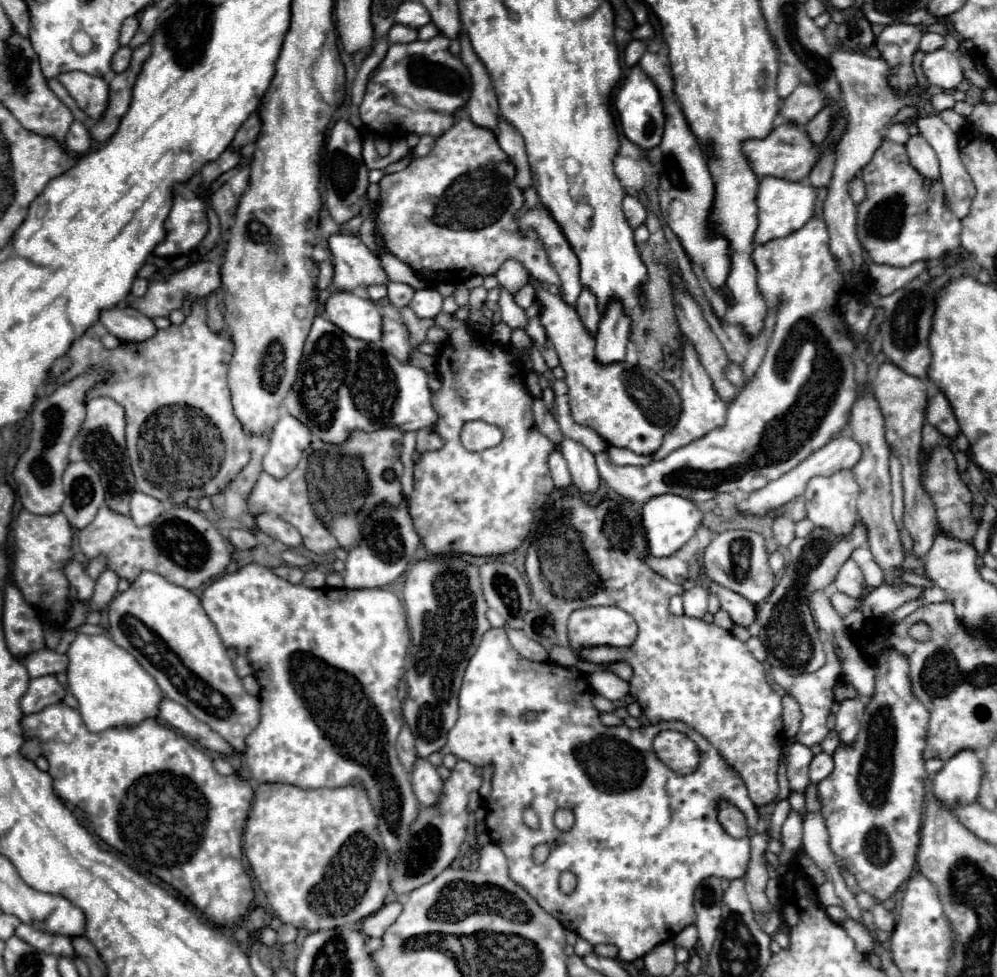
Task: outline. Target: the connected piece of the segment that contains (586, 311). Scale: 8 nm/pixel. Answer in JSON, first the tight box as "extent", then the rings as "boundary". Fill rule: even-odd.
{"extent":[575,288,601,336],"boundary":[[[583,288],[581,294],[579,294],[579,300],[575,304],[575,310],[579,312],[583,324],[589,328],[589,332],[595,336],[597,332],[597,324],[601,320],[601,314],[599,314],[599,306],[597,306],[597,300],[595,300],[595,294],[589,290],[589,288]]]}

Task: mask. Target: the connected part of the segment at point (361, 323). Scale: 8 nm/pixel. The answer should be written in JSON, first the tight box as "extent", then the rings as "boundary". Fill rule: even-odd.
{"extent":[325,292,383,342],"boundary":[[[337,292],[327,298],[325,314],[337,328],[343,328],[343,332],[353,338],[367,342],[381,338],[383,318],[371,300],[353,296],[351,292]]]}

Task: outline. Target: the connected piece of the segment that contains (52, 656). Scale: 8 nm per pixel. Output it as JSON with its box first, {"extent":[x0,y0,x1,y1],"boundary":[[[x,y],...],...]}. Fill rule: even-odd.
{"extent":[23,650,67,678],"boundary":[[[39,650],[23,658],[25,668],[29,670],[31,678],[47,676],[47,674],[59,674],[67,670],[67,654],[57,654],[55,650]]]}

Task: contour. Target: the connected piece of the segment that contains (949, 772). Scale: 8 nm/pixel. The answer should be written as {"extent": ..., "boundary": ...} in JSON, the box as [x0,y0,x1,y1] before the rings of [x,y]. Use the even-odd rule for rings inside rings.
{"extent":[931,750,981,810],"boundary":[[[963,750],[935,774],[931,792],[947,804],[947,808],[955,810],[955,804],[971,804],[977,800],[981,786],[981,762],[973,750]]]}

